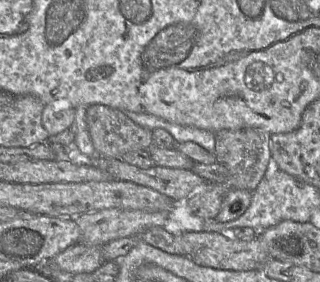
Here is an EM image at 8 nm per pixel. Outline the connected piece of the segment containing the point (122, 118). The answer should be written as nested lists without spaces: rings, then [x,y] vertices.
[[[91,105],[86,122],[97,154],[105,158],[122,159],[131,151],[148,150],[153,144],[153,131],[137,125],[119,109]]]

